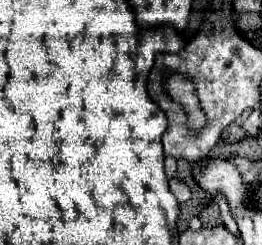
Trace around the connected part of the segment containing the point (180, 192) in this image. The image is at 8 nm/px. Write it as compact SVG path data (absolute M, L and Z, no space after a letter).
M176 178L170 180L170 192L176 196L178 202L188 202L188 198L190 198L190 190L188 190L188 186L182 184L182 182L178 182Z

